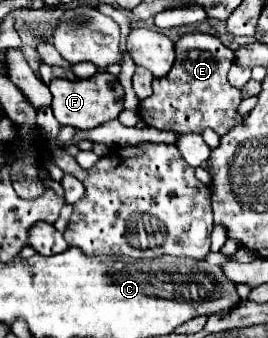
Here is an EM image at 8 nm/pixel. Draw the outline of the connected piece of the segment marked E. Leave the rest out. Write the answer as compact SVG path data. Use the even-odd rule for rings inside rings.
M191 32L175 42L175 64L165 78L153 80L153 94L139 104L139 118L157 130L173 130L177 134L197 132L205 128L215 130L219 136L227 134L233 126L241 124L245 116L237 112L241 104L241 90L233 88L227 80L233 50L223 46L217 36Z

